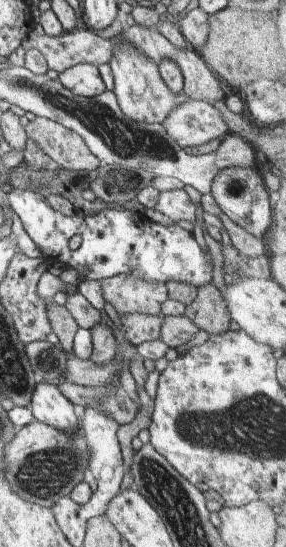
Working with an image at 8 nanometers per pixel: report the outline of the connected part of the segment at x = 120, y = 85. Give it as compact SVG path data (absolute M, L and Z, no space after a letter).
M121 34L110 39L113 41L114 49L108 63L114 77L115 87L113 87L112 91L117 97L119 107L121 107L124 115L127 115L128 119L133 121L162 124L169 117L169 113L175 107L189 101L189 97L184 91L173 93L165 85L165 81L160 75L158 64L153 63L151 59L147 59L147 55L141 53L139 49L135 49L127 39L119 39L119 37L121 37Z

